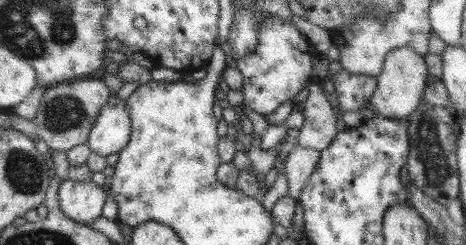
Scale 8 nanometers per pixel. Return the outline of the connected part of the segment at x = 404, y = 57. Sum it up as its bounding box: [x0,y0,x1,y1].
[359,47,430,120]

